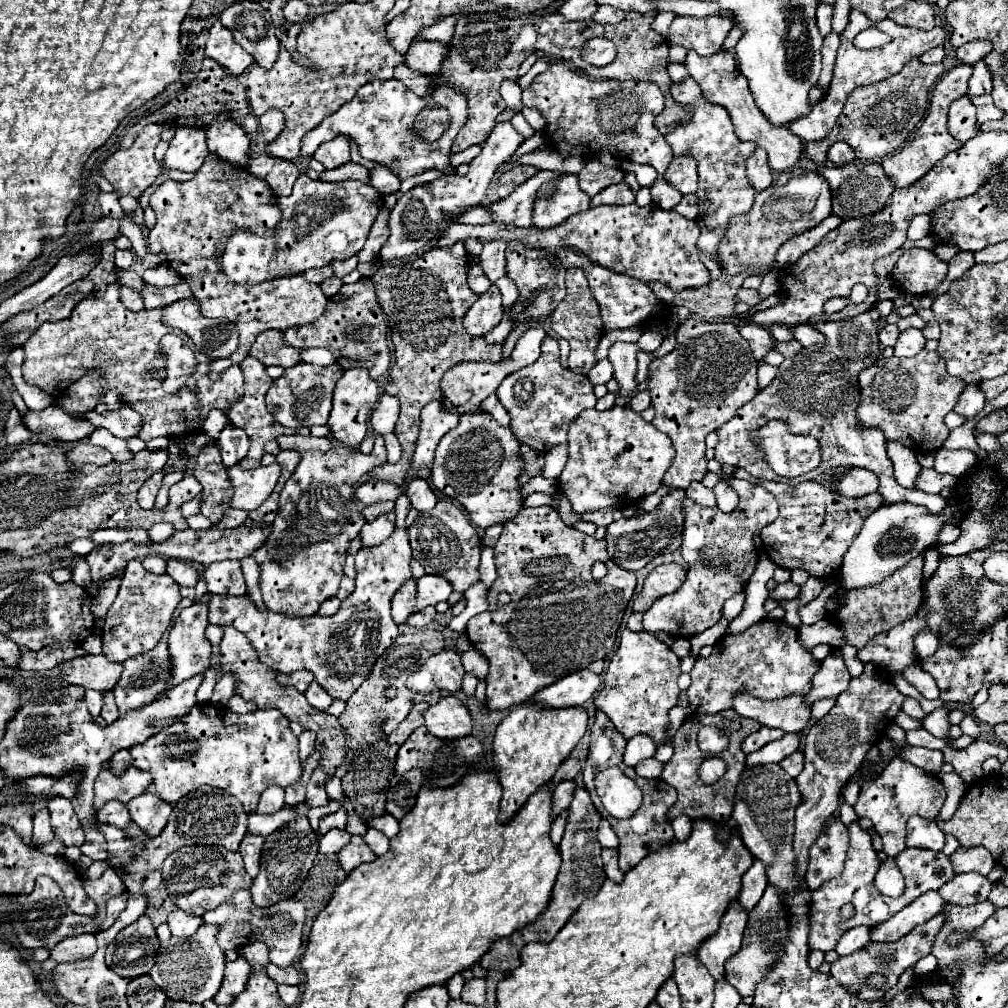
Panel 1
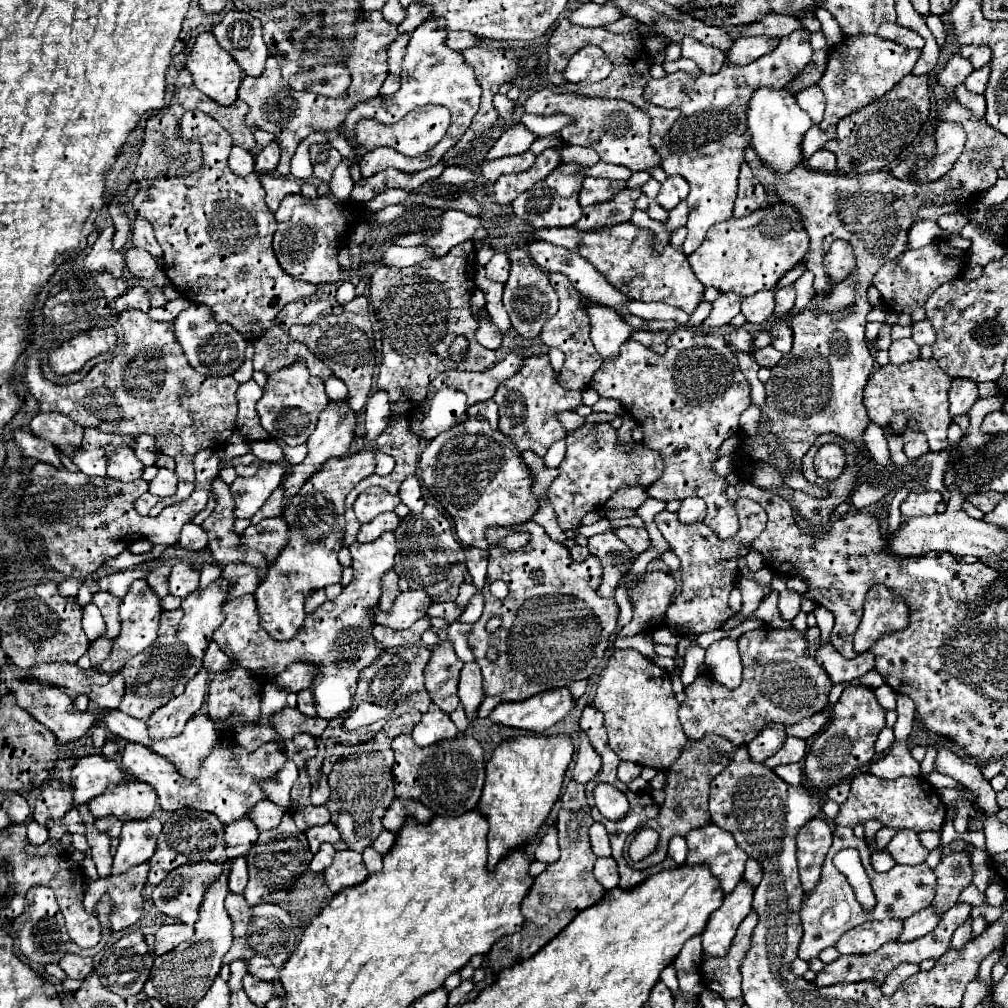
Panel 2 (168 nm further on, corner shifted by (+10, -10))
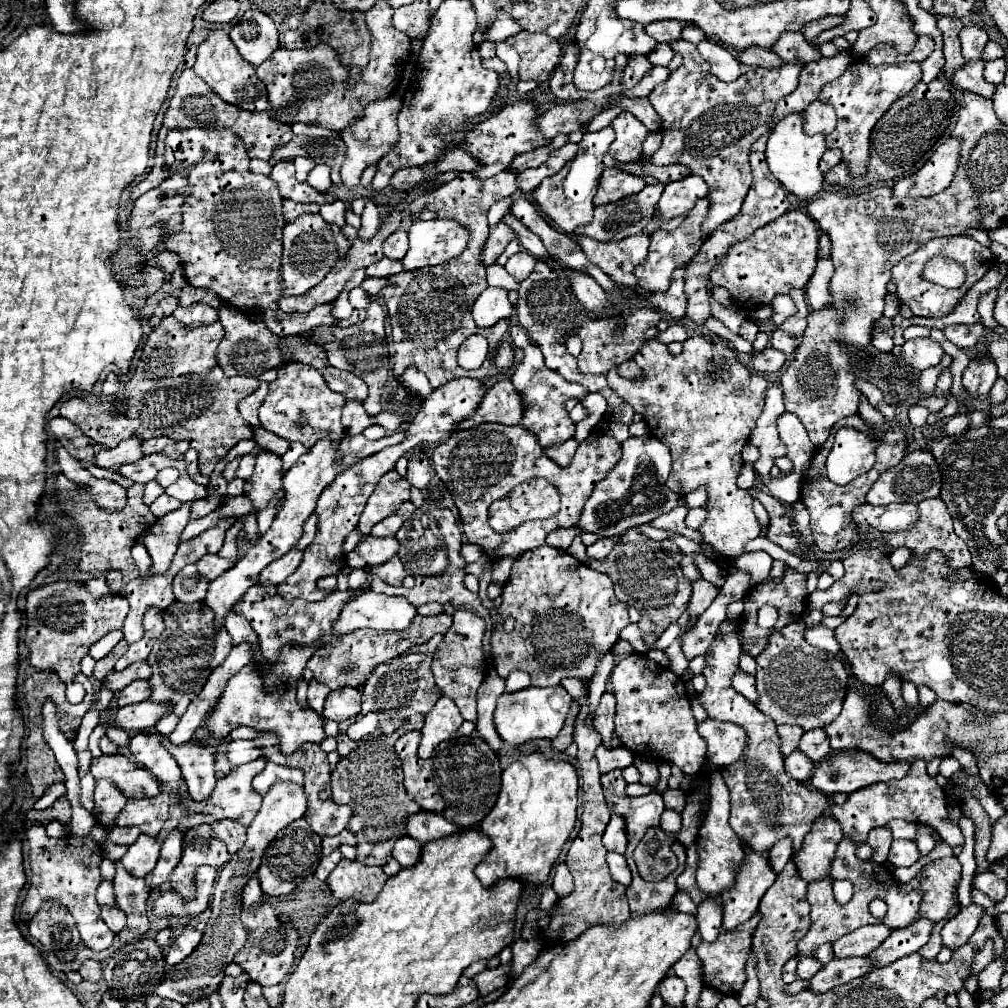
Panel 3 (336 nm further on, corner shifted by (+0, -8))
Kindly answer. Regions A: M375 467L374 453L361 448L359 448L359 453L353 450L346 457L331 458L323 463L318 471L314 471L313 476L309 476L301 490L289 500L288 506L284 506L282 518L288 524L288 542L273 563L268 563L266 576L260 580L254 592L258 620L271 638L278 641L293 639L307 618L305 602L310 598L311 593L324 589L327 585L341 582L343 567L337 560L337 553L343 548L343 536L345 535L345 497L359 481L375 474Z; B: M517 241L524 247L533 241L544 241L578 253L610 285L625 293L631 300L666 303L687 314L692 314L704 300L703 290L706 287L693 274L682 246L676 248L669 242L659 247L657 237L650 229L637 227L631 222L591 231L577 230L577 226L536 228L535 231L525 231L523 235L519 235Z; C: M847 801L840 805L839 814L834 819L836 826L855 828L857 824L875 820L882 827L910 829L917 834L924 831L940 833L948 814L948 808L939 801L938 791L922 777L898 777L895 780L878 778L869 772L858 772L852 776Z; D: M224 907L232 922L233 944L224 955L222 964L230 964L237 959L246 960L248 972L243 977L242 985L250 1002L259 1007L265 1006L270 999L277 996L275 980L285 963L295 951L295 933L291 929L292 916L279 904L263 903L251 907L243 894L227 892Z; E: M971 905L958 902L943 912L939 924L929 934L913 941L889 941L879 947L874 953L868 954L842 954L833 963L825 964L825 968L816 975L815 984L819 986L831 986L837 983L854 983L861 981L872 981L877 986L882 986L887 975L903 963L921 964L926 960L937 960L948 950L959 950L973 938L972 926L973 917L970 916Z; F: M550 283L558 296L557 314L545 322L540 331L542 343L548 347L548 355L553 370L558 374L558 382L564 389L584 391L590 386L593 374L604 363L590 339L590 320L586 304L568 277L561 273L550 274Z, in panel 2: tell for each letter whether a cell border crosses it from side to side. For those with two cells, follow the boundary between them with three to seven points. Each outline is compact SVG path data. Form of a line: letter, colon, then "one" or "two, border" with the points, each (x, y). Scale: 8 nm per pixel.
A: one
B: one
C: one
D: two, border (247, 972), (250, 972), (260, 980), (274, 981)
E: two, border (969, 915), (952, 933), (949, 949)
F: two, border (548, 348), (558, 348), (564, 354), (563, 364), (558, 373)

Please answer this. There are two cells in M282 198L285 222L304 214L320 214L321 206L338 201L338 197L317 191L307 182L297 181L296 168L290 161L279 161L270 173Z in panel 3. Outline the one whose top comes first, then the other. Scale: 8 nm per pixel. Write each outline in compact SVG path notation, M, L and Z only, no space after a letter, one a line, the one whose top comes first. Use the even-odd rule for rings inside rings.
M292 160L276 162L270 176L279 188L282 200L289 199L296 203L315 203L319 206L338 201L338 197L319 192L307 182L297 181L296 168Z
M289 199L282 200L282 212L285 222L295 221L304 214L320 214L321 206L315 203L296 203Z

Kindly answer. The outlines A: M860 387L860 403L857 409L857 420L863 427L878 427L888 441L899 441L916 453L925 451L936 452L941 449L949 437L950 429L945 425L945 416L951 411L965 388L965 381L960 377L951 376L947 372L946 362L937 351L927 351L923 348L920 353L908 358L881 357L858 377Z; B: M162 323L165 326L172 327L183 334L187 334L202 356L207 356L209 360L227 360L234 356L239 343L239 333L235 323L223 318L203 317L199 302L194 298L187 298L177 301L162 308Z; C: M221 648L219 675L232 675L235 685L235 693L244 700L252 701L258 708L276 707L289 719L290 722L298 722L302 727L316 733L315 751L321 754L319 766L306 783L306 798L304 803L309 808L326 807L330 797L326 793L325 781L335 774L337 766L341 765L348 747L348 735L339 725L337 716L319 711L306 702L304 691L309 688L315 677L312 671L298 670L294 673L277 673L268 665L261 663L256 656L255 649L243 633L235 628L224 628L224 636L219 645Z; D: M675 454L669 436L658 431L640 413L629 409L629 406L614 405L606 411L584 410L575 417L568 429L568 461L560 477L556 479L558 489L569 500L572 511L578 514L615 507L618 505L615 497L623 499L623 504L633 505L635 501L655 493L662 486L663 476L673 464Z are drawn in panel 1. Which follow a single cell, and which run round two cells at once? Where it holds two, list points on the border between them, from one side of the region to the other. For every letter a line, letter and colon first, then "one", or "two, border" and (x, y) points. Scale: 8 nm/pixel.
A: one
B: one
C: two, border (277, 673), (275, 678), (280, 683), (291, 684), (303, 693)
D: one

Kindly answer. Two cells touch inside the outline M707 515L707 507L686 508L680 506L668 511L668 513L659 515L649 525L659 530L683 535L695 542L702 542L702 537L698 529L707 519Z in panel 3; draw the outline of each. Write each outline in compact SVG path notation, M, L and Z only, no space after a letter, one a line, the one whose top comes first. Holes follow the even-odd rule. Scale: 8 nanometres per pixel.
M683 506L675 507L675 509L668 511L668 513L659 515L649 525L659 530L666 530L674 532L674 534L683 535L695 542L702 542L702 537L698 530L692 530L685 526L684 520L687 513L688 508Z
M707 507L688 508L688 513L684 520L685 526L692 530L698 530L707 519L707 515Z

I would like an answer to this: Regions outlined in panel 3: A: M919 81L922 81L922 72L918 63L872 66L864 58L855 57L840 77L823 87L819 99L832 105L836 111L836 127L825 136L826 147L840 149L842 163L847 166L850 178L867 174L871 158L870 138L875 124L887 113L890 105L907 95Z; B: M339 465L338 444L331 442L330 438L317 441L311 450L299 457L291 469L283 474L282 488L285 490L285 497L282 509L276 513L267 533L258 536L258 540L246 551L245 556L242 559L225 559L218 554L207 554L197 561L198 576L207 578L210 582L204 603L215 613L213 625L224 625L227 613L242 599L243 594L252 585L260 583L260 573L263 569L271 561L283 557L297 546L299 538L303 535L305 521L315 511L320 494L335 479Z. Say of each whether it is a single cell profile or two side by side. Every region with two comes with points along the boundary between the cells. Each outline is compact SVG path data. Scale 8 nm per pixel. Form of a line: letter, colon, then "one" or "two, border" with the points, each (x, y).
A: one
B: two, border (239, 558), (234, 565), (210, 582)

